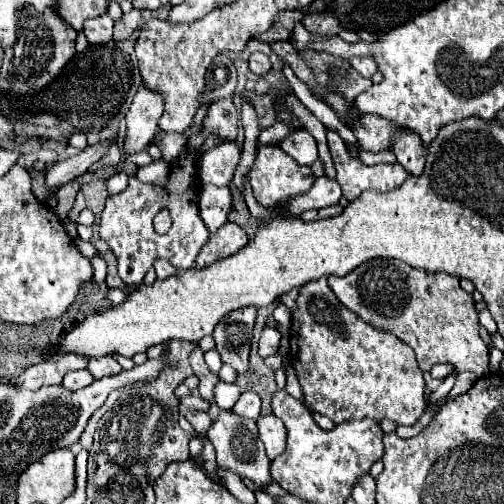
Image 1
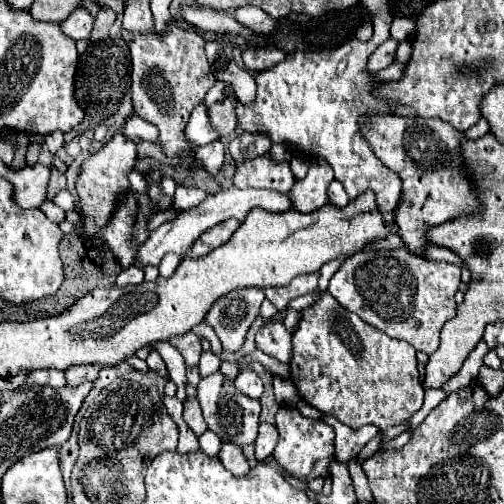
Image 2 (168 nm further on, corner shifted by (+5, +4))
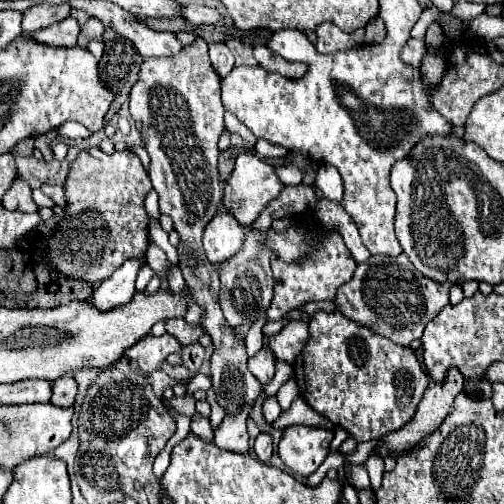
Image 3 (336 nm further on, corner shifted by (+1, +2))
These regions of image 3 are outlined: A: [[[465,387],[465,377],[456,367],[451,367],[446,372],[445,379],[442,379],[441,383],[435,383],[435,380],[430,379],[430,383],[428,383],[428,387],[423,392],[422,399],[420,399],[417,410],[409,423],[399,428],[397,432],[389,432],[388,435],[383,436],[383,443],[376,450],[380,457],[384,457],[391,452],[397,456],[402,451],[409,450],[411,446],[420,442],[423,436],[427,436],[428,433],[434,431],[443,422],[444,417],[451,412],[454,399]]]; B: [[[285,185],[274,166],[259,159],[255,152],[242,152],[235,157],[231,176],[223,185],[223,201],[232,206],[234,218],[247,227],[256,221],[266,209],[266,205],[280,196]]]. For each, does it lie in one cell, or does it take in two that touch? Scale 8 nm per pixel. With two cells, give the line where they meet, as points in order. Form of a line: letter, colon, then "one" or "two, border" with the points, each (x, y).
A: one
B: one

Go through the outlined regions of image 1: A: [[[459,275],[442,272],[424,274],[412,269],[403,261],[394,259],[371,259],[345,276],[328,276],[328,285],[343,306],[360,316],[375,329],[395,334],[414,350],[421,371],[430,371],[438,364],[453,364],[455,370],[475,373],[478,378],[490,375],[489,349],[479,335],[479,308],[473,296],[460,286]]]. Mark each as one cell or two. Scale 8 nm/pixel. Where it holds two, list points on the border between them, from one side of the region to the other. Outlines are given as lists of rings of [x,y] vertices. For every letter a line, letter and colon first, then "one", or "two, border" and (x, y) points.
A: one

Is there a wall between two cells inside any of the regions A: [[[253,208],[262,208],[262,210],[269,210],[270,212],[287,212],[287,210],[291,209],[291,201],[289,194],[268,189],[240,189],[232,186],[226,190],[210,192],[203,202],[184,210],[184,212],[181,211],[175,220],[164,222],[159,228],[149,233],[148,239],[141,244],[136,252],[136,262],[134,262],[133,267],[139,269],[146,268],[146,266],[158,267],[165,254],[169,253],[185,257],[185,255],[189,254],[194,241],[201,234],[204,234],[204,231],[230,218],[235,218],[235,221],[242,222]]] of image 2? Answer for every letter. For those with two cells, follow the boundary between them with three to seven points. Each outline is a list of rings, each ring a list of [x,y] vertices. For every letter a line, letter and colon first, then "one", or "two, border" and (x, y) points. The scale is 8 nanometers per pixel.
A: one

